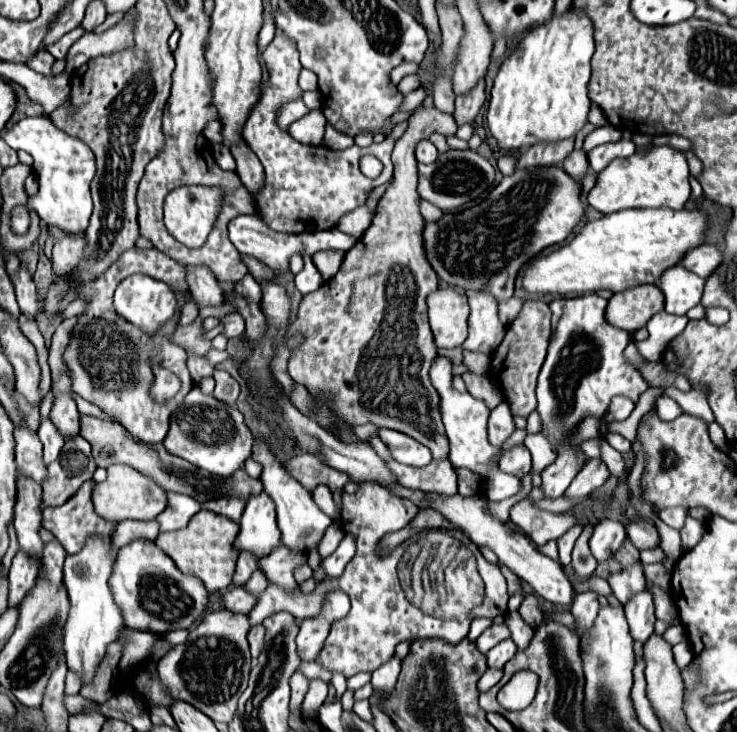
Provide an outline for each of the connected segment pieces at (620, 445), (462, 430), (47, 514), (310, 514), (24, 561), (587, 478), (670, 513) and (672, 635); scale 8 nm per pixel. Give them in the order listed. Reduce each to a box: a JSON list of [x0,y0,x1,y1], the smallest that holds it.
[[605,433,631,453],[431,355,521,501],[43,481,115,553],[253,443,333,551],[9,551,37,607],[563,459,609,499],[657,507,687,529],[663,625,687,645]]

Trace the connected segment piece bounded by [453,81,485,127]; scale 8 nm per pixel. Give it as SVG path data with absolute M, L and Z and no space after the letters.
M481 81L473 91L469 91L469 95L465 97L457 97L455 99L455 123L461 125L471 125L479 113L479 109L485 103L485 81Z

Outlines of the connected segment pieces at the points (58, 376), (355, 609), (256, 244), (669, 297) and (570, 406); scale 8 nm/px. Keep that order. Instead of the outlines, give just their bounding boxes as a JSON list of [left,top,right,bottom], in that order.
[[49,319,79,439],[247,483,509,677],[229,215,357,273],[659,265,705,315],[537,293,647,451]]

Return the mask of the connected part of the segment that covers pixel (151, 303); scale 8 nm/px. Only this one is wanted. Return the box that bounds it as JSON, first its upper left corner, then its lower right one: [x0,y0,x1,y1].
[113,273,177,333]

